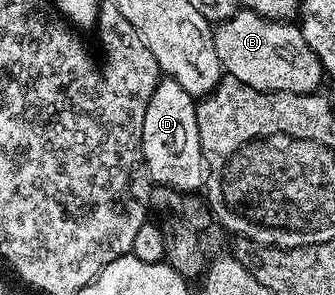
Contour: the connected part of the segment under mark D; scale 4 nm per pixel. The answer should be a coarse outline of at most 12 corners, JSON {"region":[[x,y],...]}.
{"region":[[160,78],[143,122],[152,184],[188,193],[205,168],[193,96]]}

